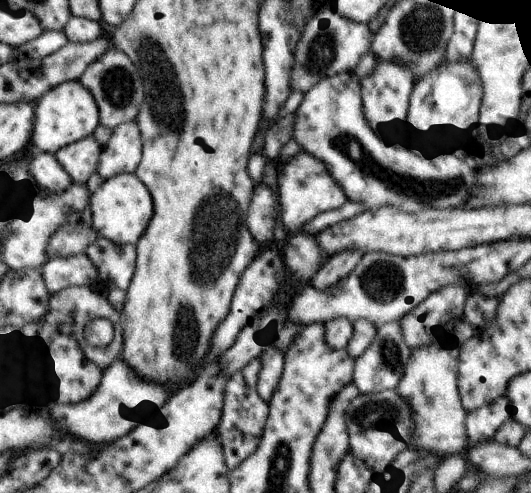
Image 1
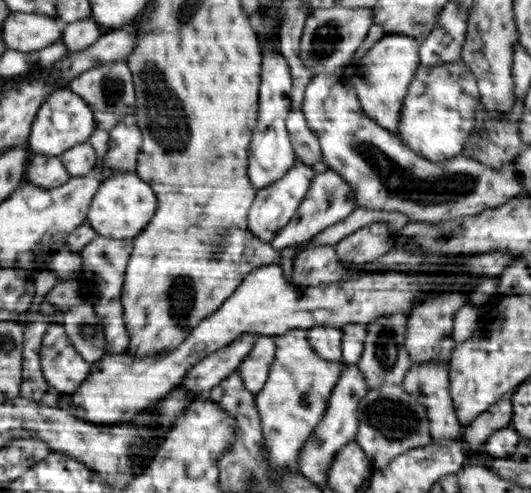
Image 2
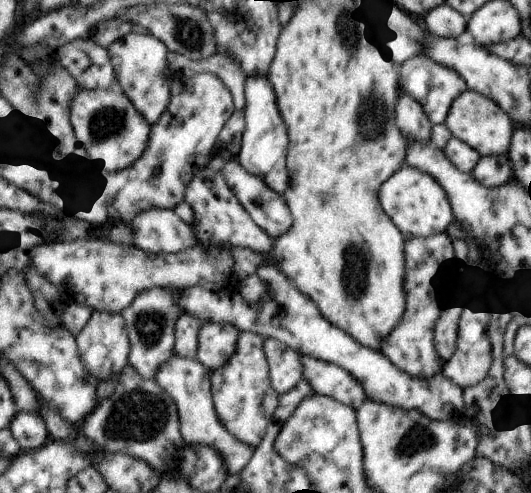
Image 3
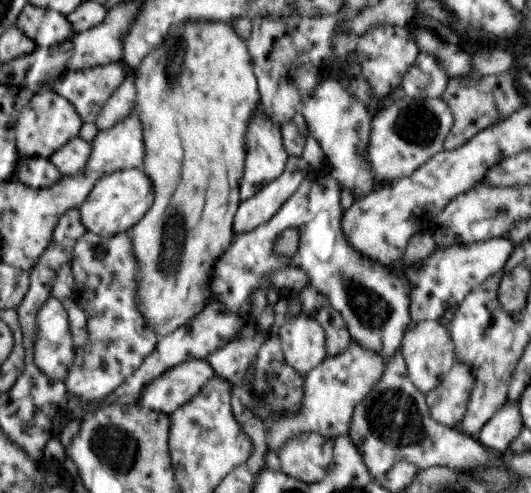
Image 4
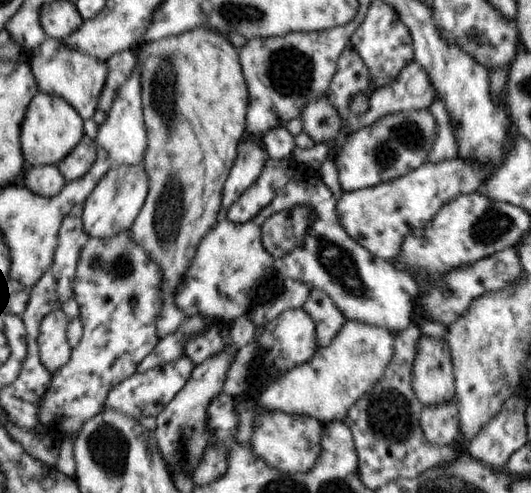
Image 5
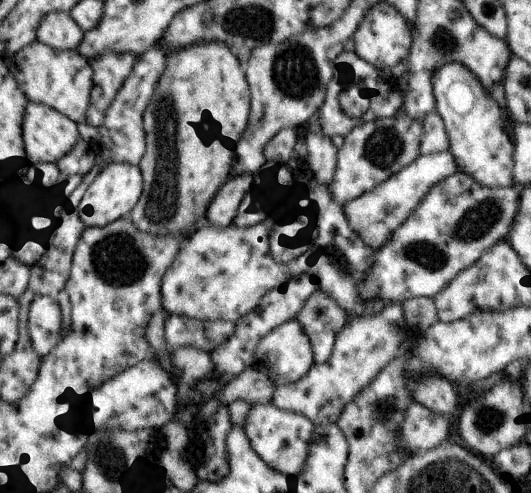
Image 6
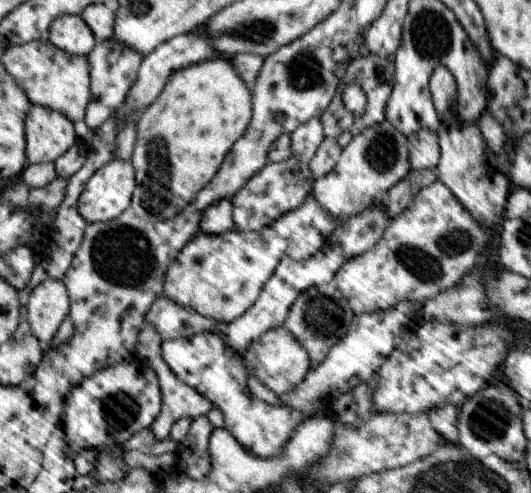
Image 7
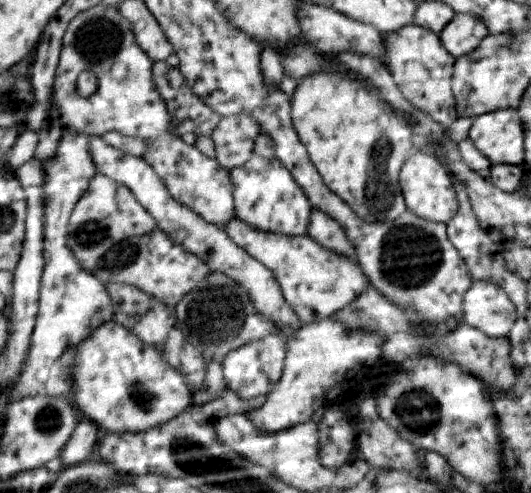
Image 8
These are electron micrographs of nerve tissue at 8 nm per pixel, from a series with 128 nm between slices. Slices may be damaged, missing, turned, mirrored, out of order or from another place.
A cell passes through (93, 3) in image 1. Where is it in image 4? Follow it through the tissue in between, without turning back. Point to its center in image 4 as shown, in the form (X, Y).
(64, 0)

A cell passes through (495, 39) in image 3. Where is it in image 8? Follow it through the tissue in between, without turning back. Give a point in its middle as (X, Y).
(461, 34)

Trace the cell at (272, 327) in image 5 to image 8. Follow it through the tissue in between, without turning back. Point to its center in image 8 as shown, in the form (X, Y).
(252, 370)

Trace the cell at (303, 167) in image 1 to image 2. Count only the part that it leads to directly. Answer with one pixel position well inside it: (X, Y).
(328, 200)

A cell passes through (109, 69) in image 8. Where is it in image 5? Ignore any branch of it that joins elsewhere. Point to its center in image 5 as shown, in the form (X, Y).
(463, 16)

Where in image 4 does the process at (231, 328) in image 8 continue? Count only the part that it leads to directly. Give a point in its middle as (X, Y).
(338, 338)

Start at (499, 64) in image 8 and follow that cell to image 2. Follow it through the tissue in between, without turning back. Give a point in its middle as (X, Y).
(110, 89)

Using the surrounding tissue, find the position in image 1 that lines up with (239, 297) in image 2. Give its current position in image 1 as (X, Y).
(238, 298)

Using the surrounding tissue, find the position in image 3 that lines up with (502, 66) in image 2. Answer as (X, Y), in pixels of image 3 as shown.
(24, 78)

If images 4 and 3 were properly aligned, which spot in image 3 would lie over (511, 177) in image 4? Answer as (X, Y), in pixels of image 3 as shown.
(19, 177)

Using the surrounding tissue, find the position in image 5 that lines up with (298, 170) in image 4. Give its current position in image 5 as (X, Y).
(292, 166)

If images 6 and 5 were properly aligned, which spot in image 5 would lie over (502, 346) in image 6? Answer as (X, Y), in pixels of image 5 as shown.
(508, 354)

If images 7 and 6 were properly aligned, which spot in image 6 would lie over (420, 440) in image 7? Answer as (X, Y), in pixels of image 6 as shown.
(418, 440)

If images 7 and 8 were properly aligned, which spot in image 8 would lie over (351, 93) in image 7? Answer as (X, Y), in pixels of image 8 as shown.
(187, 96)

